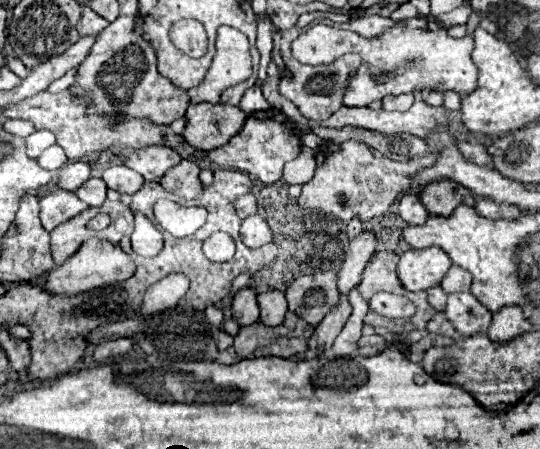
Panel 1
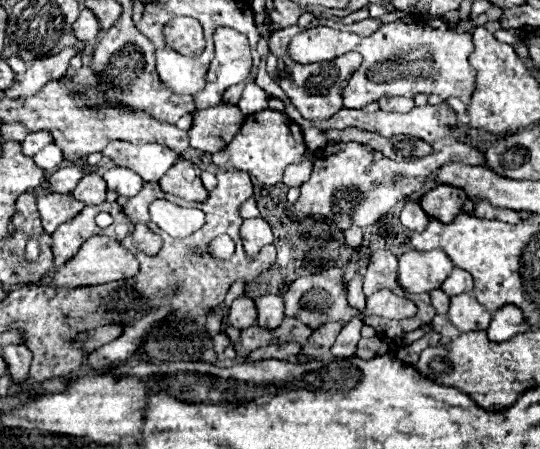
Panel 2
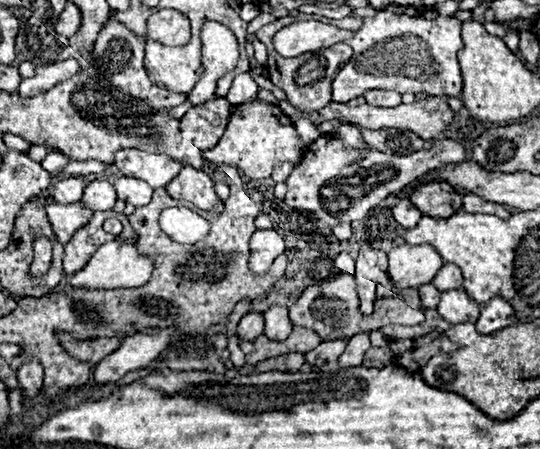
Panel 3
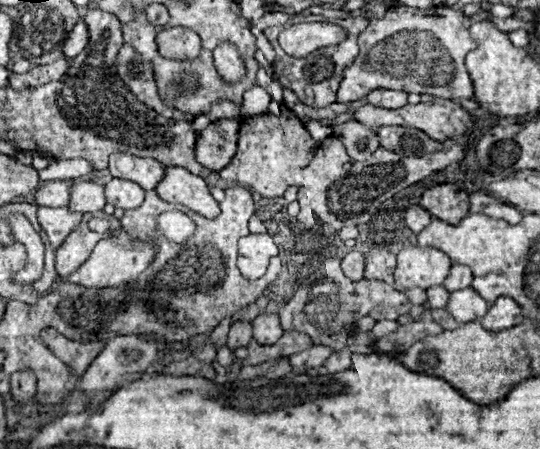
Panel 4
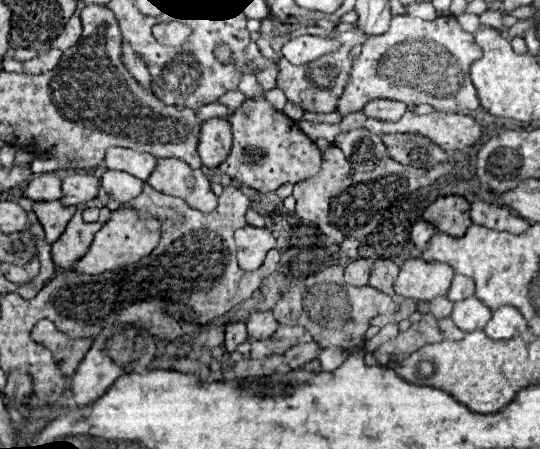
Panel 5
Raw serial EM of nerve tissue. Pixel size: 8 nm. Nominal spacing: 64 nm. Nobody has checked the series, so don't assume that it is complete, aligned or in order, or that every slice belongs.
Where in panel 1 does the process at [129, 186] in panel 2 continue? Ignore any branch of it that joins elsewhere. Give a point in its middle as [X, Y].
[121, 178]

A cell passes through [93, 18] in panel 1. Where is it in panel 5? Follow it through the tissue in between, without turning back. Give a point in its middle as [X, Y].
[72, 33]

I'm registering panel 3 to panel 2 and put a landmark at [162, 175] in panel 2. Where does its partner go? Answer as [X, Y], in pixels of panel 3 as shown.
[173, 183]

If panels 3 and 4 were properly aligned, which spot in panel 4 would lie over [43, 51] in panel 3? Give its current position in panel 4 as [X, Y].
[35, 52]

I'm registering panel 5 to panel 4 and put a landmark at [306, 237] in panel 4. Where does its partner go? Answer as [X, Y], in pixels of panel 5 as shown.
[303, 228]

